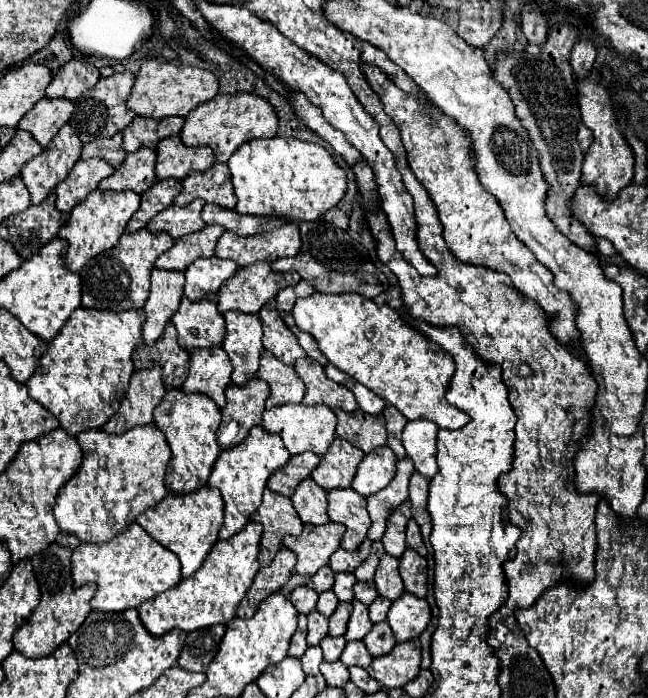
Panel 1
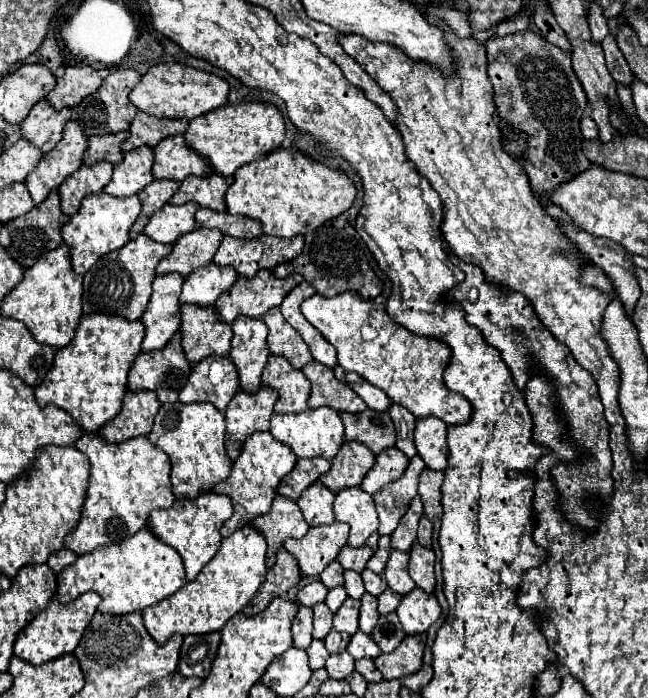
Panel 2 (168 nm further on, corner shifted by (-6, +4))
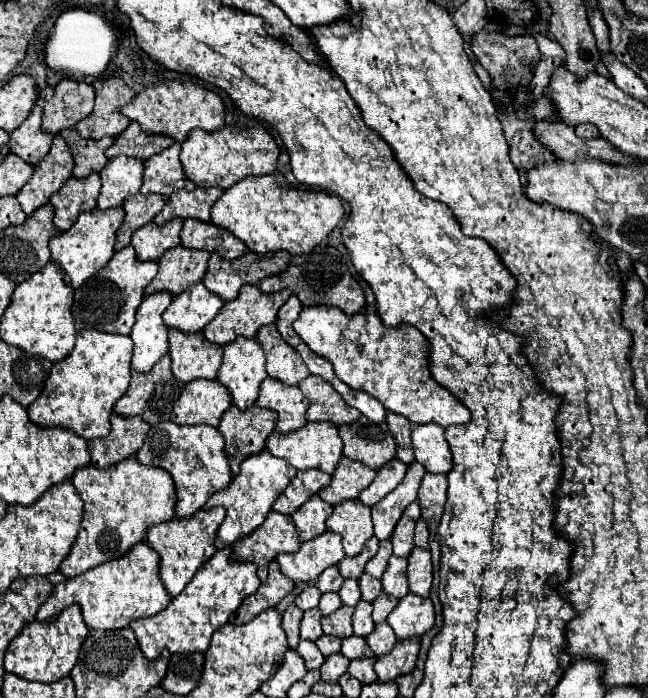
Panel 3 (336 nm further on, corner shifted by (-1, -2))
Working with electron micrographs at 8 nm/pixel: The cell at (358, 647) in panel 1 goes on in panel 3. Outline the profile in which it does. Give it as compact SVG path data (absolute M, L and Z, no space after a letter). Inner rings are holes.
M350 635L350 637L344 637L344 639L342 639L342 655L348 657L348 659L374 657L374 653L372 653L372 649L368 647L366 639L364 639L364 637L356 637L356 635Z

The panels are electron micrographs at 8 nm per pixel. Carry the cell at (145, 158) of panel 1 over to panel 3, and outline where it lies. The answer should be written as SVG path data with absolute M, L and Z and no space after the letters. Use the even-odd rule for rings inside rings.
M126 155L112 157L106 167L100 171L102 191L98 195L98 209L122 207L128 195L140 191L144 163L140 159L132 159Z

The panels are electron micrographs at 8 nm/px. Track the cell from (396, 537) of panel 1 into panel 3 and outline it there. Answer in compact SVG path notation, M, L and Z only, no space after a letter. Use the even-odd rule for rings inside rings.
M414 501L406 507L402 513L394 535L392 535L392 545L394 545L394 555L396 557L408 557L412 547L414 547L414 523L420 517L420 503Z

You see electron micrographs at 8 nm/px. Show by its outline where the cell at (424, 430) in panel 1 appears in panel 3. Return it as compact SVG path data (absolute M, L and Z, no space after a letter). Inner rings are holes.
M416 425L412 431L412 445L416 461L424 465L430 473L448 473L452 469L452 453L448 441L444 439L444 427Z

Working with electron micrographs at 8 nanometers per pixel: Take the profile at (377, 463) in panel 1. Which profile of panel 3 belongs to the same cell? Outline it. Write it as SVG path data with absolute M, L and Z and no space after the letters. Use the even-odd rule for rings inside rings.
M392 459L392 463L386 463L378 471L376 479L362 491L360 501L368 507L376 505L382 497L386 497L392 489L398 487L398 483L404 479L404 475L406 475L406 465L400 459Z

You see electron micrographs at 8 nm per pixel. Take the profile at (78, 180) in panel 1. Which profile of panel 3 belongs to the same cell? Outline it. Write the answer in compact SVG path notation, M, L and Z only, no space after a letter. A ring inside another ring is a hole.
M92 173L84 179L68 179L64 187L50 199L54 207L54 225L60 231L68 231L80 213L92 211L96 207L96 197L100 193L100 175Z

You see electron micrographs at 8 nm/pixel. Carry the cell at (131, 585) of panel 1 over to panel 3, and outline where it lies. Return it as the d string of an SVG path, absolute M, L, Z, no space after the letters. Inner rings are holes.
M138 543L128 555L110 563L102 563L100 567L94 567L92 571L86 571L76 579L66 579L64 583L56 585L48 601L38 609L36 619L44 623L52 617L58 617L66 607L80 605L88 627L102 631L118 631L128 627L134 619L152 617L160 613L168 607L168 603L170 595L164 591L158 577L158 555L146 543Z

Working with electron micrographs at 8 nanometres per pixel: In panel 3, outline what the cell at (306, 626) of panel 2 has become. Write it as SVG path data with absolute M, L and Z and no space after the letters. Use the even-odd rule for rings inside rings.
M288 605L282 615L282 629L286 631L290 649L296 649L296 643L300 641L300 621L302 621L302 611L296 605Z

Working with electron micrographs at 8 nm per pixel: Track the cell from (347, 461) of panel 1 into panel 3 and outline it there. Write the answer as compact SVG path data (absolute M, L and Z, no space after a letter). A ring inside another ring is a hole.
M342 457L336 471L332 473L332 483L324 487L324 491L318 491L318 495L330 505L338 505L348 499L358 499L362 489L366 489L374 481L374 477L376 471L372 471L370 467Z

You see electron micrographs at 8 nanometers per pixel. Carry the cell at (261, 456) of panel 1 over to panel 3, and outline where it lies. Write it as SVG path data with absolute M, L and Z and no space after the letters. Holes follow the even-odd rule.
M266 449L260 455L250 455L248 459L244 459L240 475L236 475L232 479L232 483L214 493L208 503L204 505L204 509L212 509L216 505L222 505L226 509L226 517L218 529L218 537L216 537L216 547L224 549L234 545L238 539L250 535L254 529L258 529L266 515L272 511L274 501L280 497L280 493L290 485L290 481L296 477L296 469L284 461L284 459L276 459L272 453L268 453Z

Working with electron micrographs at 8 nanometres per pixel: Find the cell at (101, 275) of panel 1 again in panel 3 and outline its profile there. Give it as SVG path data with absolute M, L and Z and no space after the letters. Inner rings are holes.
M132 245L118 251L104 269L100 269L92 279L88 279L80 289L76 289L74 305L72 305L76 329L78 331L96 329L104 333L130 335L134 325L134 313L142 303L144 289L156 277L156 273L158 273L158 263L138 261Z

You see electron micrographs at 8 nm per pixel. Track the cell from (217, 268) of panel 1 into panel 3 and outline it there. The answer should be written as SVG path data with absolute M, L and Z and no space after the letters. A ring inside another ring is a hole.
M202 283L176 295L168 309L162 313L166 327L182 333L200 333L222 309L224 301L212 295Z

